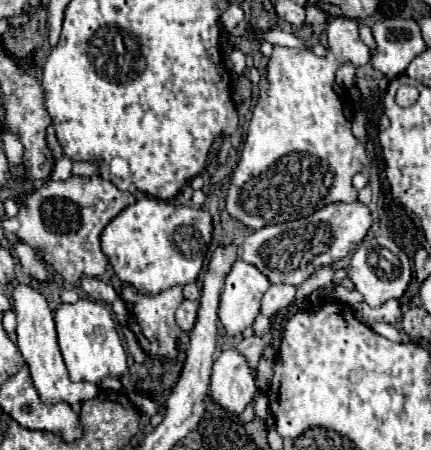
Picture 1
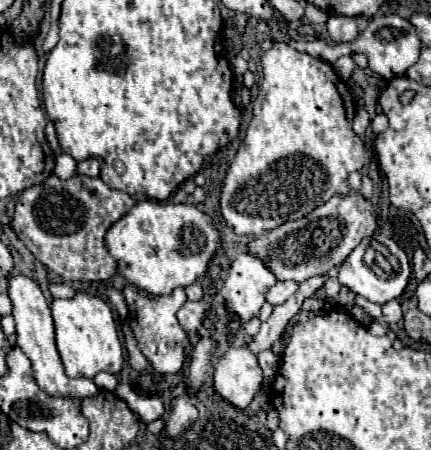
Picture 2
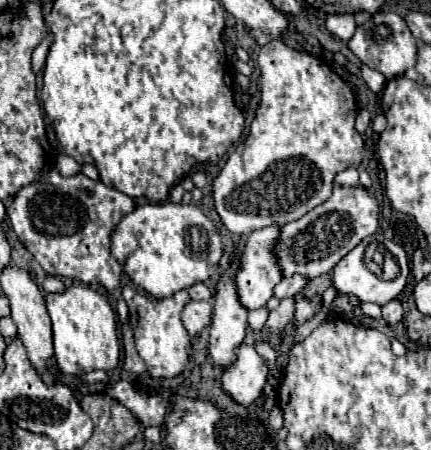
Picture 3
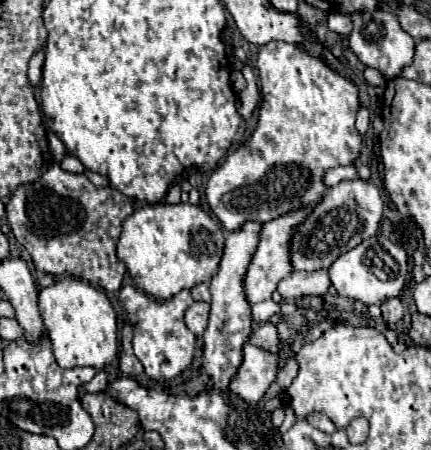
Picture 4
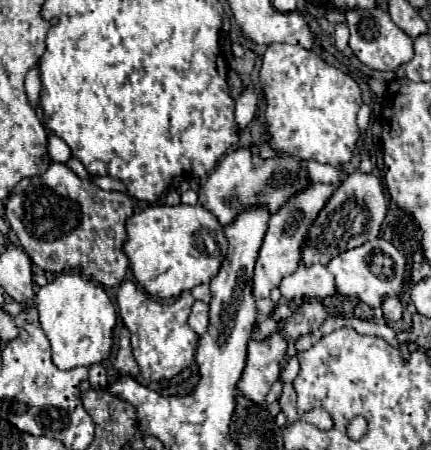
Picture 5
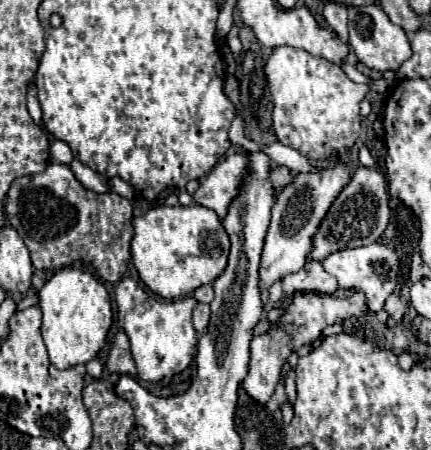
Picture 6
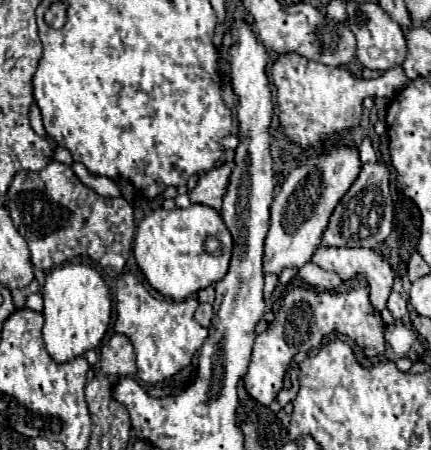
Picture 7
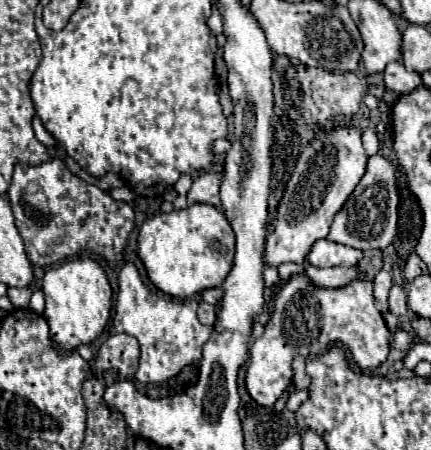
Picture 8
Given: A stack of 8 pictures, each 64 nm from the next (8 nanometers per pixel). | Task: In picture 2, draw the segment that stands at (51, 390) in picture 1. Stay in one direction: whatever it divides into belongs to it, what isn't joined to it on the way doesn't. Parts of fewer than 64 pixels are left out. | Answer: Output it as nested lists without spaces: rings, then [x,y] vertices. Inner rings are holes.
[[[12,276],[8,280],[8,294],[12,300],[12,316],[16,320],[16,346],[28,356],[28,360],[32,362],[32,370],[34,370],[34,380],[36,384],[48,394],[48,396],[64,396],[64,398],[88,398],[94,396],[98,392],[98,388],[94,388],[94,382],[88,378],[68,378],[64,372],[64,366],[60,364],[60,354],[56,350],[56,340],[54,340],[54,322],[52,322],[52,314],[50,314],[50,306],[42,294],[42,290],[38,288],[38,284],[26,276]]]

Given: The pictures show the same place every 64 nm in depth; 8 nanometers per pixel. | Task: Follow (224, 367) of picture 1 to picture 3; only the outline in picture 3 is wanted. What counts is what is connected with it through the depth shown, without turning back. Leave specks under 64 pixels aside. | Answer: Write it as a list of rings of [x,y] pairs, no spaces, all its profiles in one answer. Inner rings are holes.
[[[242,344],[236,350],[236,360],[228,368],[222,368],[218,380],[228,396],[242,406],[250,406],[262,394],[266,378],[268,368],[264,366],[264,360],[252,346]]]

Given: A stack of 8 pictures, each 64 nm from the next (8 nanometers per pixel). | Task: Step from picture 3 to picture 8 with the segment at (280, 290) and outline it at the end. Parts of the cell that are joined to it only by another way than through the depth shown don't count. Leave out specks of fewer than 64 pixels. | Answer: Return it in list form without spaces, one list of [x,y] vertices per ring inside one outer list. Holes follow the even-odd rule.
[[[312,264],[304,266],[304,274],[322,288],[340,288],[346,286],[350,282],[354,282],[358,278],[358,270],[356,268],[316,268]]]

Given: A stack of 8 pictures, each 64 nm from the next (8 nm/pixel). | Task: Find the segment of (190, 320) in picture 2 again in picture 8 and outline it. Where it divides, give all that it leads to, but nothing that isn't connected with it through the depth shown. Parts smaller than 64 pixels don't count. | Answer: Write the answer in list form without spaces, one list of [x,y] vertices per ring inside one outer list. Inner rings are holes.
[[[200,302],[200,308],[198,308],[198,320],[206,326],[212,326],[214,320],[216,320],[216,308],[208,302]]]

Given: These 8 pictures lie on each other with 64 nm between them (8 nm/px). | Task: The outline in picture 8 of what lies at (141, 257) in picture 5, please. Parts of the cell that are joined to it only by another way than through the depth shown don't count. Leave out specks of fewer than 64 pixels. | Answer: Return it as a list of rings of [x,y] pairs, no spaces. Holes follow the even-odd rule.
[[[190,204],[184,210],[144,220],[138,232],[138,258],[150,282],[172,298],[192,298],[224,282],[234,260],[234,232],[222,210],[210,204]]]

